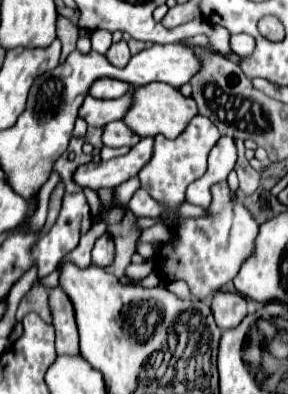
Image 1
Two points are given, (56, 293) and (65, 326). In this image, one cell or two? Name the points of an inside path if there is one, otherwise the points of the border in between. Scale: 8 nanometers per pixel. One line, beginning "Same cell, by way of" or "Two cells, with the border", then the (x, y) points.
Same cell, by way of (71, 324)

